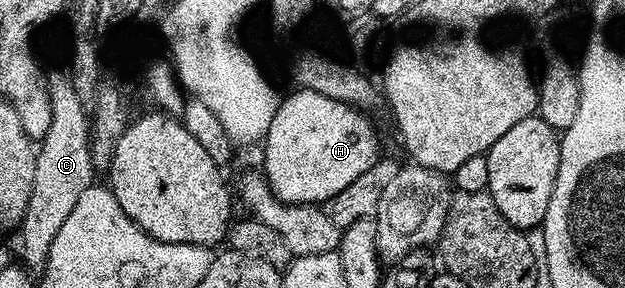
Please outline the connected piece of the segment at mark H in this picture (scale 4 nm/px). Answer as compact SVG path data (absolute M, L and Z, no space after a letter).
M298 88L296 92L282 100L263 138L263 176L283 203L329 203L357 177L374 168L377 133L362 110L327 99L327 95L319 95L319 91Z

